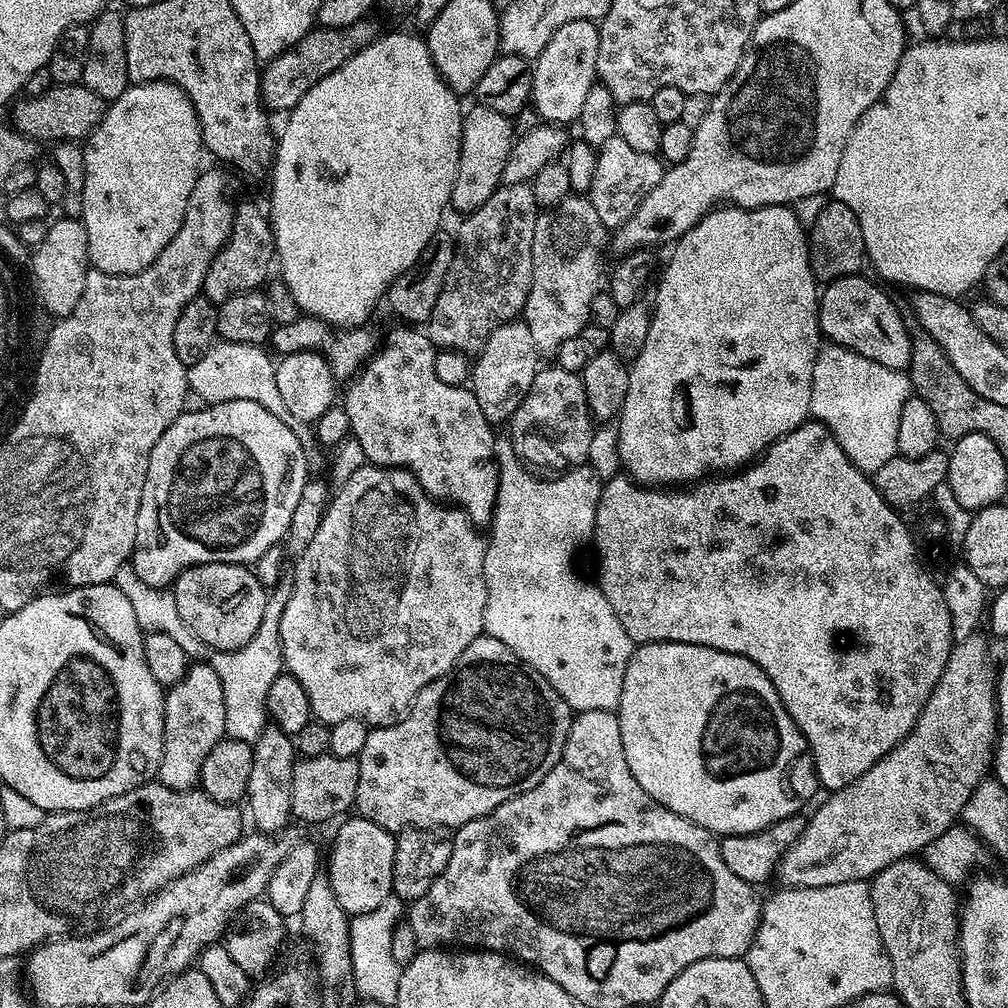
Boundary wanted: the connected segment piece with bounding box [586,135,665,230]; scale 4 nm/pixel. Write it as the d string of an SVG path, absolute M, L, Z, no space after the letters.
M616 135L610 138L597 151L597 166L595 167L594 180L586 193L588 201L594 206L598 218L602 218L605 228L615 230L621 228L638 210L638 206L658 186L664 177L665 165L659 155L642 154L633 150L627 142Z

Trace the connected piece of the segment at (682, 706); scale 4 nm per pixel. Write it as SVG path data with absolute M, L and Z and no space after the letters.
M686 642L641 644L633 651L626 666L626 678L622 678L622 698L618 715L622 726L622 750L626 750L626 763L630 765L630 774L638 778L638 786L642 786L642 790L646 790L650 798L674 810L674 814L710 830L713 834L726 837L757 832L782 818L797 815L801 811L800 807L818 792L816 767L806 738L798 730L790 714L786 714L786 706L782 706L782 698L778 698L778 690L774 690L770 678L766 678L764 671L745 656L714 650L710 646L694 646Z

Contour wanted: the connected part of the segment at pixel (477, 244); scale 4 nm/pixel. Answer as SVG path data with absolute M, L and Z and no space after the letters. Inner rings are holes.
M531 183L504 184L496 189L478 210L463 217L464 225L460 233L455 233L456 253L450 270L444 279L442 294L434 302L434 314L430 314L426 325L426 335L437 349L449 348L455 352L475 354L490 338L498 326L515 320L523 313L526 298L530 294L532 281L532 247L534 246L534 222L538 215L538 205L532 193Z

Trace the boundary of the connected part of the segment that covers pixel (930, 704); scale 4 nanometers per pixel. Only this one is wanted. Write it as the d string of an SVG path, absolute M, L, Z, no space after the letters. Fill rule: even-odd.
M975 634L953 647L946 670L942 670L942 678L938 678L938 686L934 686L926 706L898 747L870 766L862 778L850 782L850 786L825 795L816 813L807 817L798 842L786 850L776 868L775 879L781 880L783 887L821 888L855 880L871 881L886 866L923 853L926 845L961 819L963 807L993 767L998 735L997 669L994 664L992 668L988 644L981 636Z

